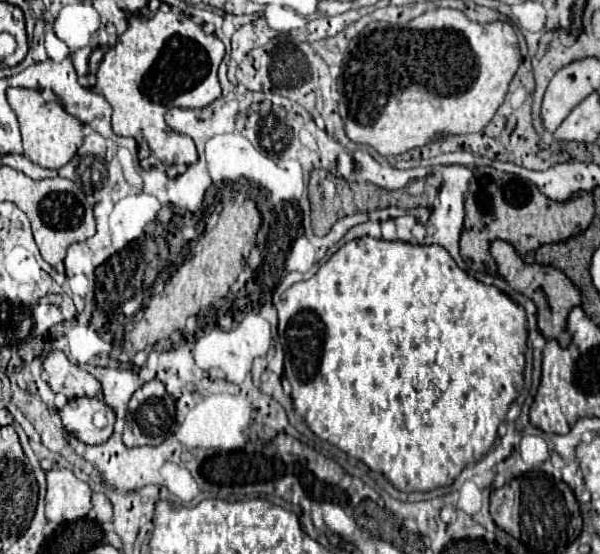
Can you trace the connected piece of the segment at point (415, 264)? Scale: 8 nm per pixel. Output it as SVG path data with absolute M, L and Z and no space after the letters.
M357 238L341 246L329 262L325 262L313 278L297 282L281 296L279 312L279 340L285 352L285 376L291 384L295 412L301 414L315 436L331 442L351 458L365 462L373 472L383 474L399 492L429 492L439 486L453 484L461 470L485 456L497 438L497 428L505 420L509 406L518 396L515 382L523 380L525 368L525 310L495 286L487 286L467 276L449 252L439 246L413 246L405 242L387 242L375 238Z

